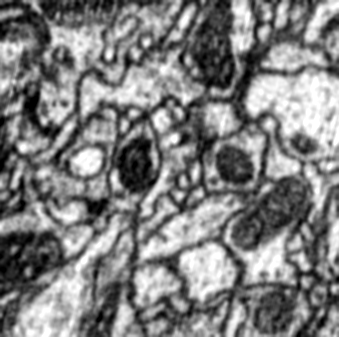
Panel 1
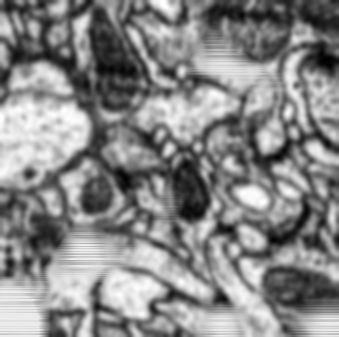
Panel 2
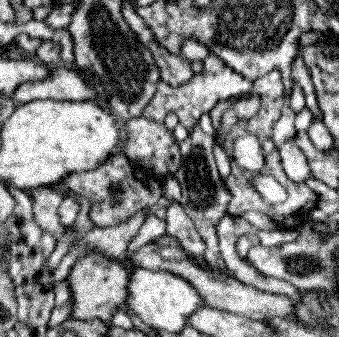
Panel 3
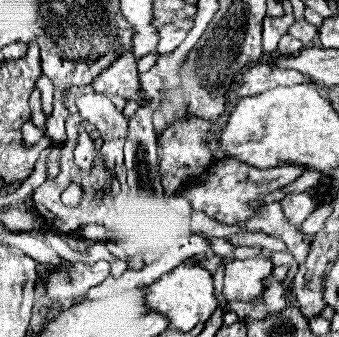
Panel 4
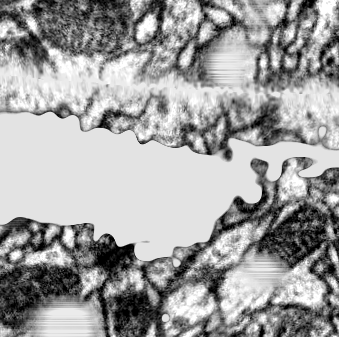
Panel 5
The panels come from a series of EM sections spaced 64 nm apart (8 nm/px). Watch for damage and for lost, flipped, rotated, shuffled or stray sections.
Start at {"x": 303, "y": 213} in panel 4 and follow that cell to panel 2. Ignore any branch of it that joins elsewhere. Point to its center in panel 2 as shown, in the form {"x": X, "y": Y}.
{"x": 50, "y": 198}

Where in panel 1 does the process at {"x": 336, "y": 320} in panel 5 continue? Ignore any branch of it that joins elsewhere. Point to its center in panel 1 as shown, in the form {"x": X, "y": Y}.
{"x": 318, "y": 296}

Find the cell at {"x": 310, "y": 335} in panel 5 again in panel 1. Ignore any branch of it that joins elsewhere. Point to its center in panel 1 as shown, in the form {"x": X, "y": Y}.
{"x": 276, "y": 316}

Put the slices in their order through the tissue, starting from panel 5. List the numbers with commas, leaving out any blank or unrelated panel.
5, 1, 2, 3, 4

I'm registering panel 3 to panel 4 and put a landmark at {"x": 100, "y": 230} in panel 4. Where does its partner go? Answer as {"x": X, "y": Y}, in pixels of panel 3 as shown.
{"x": 249, "y": 217}

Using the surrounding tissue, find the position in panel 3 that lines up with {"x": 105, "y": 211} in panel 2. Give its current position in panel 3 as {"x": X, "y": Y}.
{"x": 125, "y": 208}

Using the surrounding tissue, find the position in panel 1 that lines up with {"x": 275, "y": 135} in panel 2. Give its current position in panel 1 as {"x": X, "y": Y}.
{"x": 48, "y": 105}

